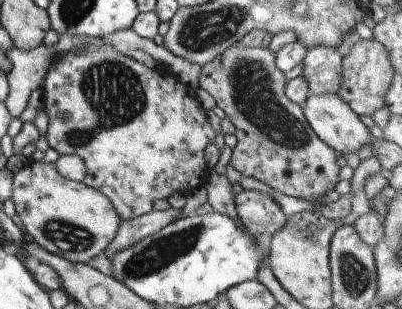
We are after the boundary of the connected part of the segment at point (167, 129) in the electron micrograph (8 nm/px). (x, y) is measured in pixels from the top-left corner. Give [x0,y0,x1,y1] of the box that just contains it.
[40,43,215,220]

